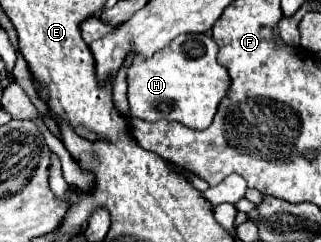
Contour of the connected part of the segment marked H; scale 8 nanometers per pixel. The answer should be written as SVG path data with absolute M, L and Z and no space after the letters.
M205 33L175 37L153 57L135 57L129 67L129 113L143 121L179 121L191 129L207 129L213 123L221 97L229 93L229 73L217 63L217 43Z

